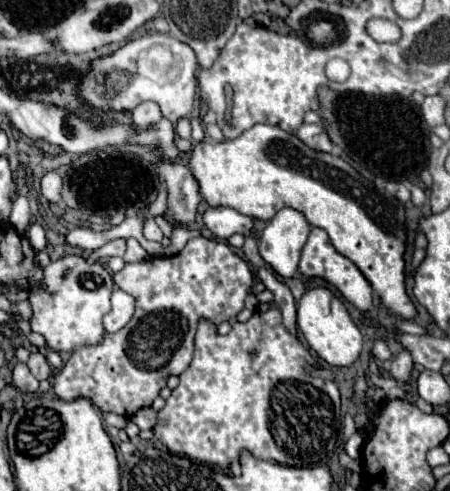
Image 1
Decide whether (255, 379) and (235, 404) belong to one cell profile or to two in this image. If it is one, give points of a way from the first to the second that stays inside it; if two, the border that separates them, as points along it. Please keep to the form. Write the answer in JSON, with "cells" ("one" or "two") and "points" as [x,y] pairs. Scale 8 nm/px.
{"cells":"one","points":[[244,389]]}

